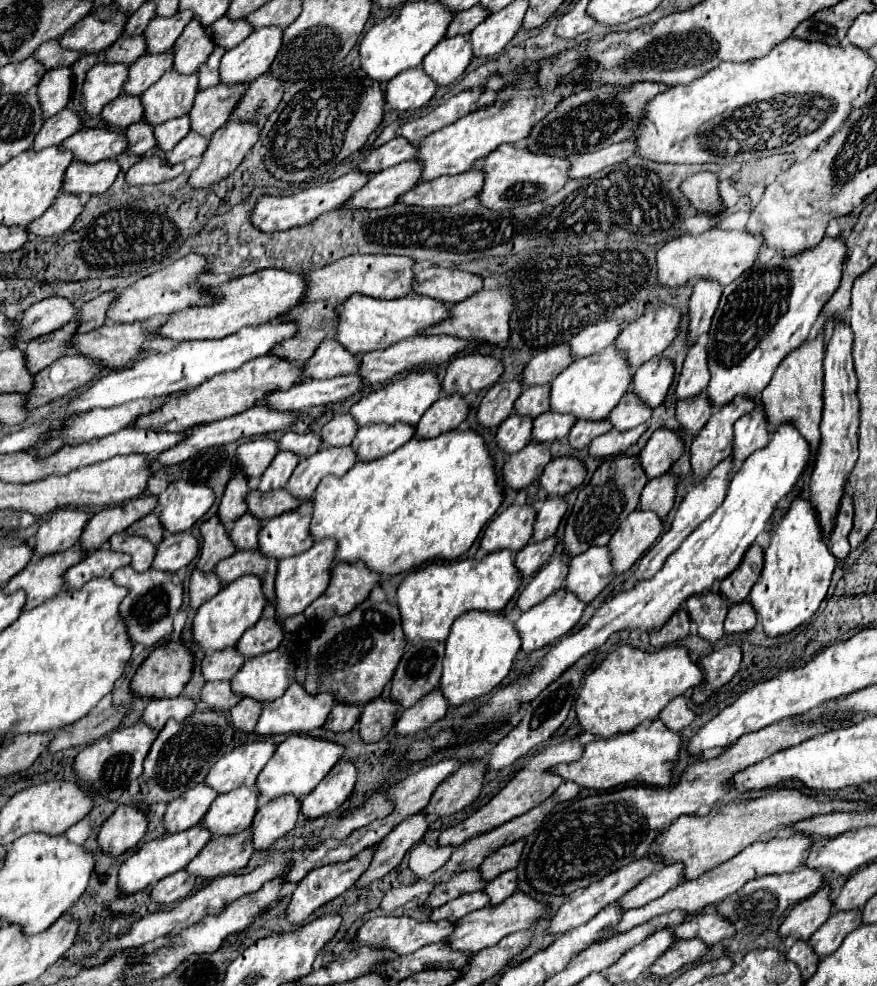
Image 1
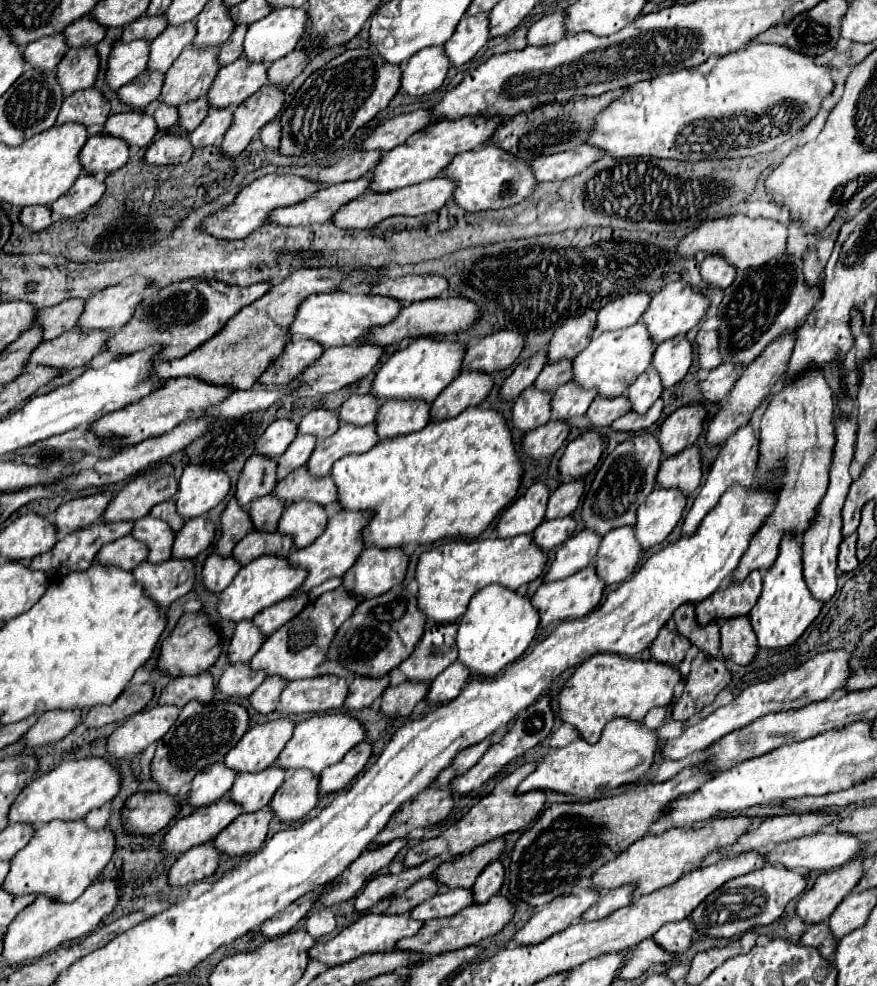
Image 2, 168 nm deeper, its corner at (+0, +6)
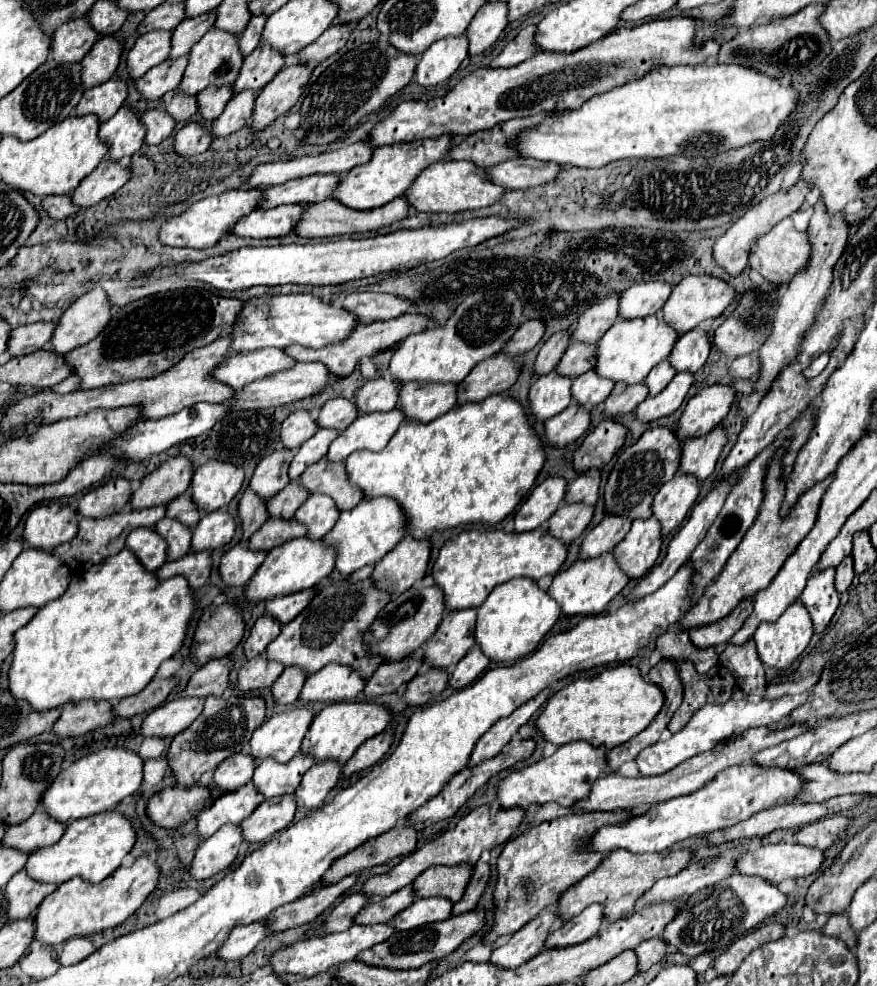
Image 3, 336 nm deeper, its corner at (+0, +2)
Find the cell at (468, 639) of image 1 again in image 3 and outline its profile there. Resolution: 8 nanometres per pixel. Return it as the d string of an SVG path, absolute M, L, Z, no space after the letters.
M516 579L508 581L508 585L498 585L488 595L488 601L480 605L476 625L474 625L474 639L476 647L492 663L516 663L532 653L542 637L552 629L556 619L560 617L558 603L548 597L534 581L530 579Z

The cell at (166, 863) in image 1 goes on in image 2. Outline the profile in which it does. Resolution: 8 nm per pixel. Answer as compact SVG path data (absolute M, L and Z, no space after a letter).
M224 795L212 805L196 809L190 817L184 817L174 827L170 827L168 835L164 837L162 851L170 855L180 855L196 845L210 843L240 813L242 813L242 807L236 801L232 801L230 795Z

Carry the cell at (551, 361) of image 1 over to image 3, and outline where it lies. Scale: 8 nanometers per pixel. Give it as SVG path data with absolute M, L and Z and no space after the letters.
M612 295L604 299L602 303L588 307L570 329L572 341L596 343L610 329L610 325L618 319L618 299L620 295Z

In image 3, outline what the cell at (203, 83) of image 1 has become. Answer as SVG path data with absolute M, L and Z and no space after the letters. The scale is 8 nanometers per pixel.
M260 15L260 17L252 17L244 29L244 33L240 35L240 53L242 55L248 55L260 41L260 33L264 29L264 23L266 23L266 17Z

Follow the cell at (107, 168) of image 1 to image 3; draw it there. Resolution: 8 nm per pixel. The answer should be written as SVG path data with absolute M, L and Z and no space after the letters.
M122 107L118 113L100 125L98 137L110 149L110 161L132 157L144 143L144 127L136 119L138 113Z

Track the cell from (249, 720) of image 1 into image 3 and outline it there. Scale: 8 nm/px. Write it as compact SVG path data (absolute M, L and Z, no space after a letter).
M286 667L284 673L272 685L272 699L280 705L292 705L306 681L306 673L300 667Z

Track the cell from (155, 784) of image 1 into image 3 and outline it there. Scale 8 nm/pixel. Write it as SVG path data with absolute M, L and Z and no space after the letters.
M206 697L202 713L192 721L190 727L186 727L172 739L170 749L166 753L176 783L182 787L192 787L196 785L196 777L200 779L204 771L214 771L224 759L248 749L248 741L254 729L260 727L260 723L264 721L264 713L264 701L256 697Z

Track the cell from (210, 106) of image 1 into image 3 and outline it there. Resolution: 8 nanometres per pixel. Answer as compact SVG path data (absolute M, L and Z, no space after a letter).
M258 45L248 57L244 57L244 65L232 83L232 93L238 95L244 89L260 91L266 83L274 79L274 75L282 69L284 55L272 51L268 45Z

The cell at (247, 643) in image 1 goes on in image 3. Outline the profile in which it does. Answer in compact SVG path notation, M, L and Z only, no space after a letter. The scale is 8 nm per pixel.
M308 589L308 591L300 591L300 593L292 593L290 597L276 597L270 599L266 603L266 615L270 615L272 619L276 619L280 625L290 623L316 595L316 589Z

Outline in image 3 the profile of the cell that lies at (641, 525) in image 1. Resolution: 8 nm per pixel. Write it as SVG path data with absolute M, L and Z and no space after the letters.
M674 475L672 481L664 483L652 501L652 517L660 521L662 533L668 535L688 515L690 507L698 497L698 481L686 475Z

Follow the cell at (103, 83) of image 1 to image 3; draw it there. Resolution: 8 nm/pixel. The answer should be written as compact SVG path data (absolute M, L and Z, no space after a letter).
M150 31L136 39L126 55L126 67L132 79L140 79L148 69L162 63L170 51L170 31Z

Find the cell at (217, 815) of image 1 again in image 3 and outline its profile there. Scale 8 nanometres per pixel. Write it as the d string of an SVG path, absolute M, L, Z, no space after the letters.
M296 755L288 763L276 763L272 759L264 759L254 769L254 789L264 795L264 799L290 795L300 785L302 775L314 765L312 757Z

